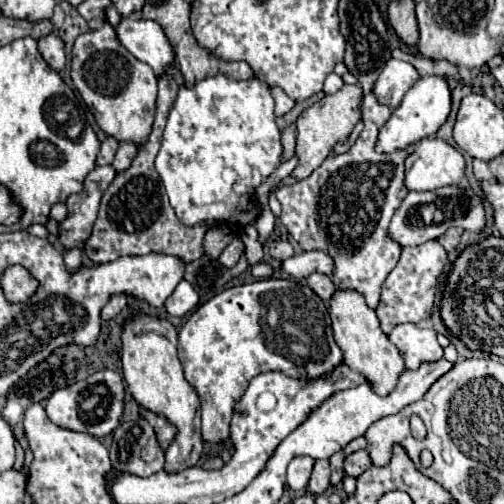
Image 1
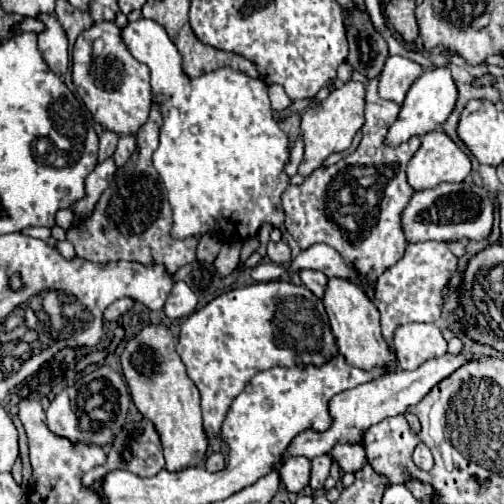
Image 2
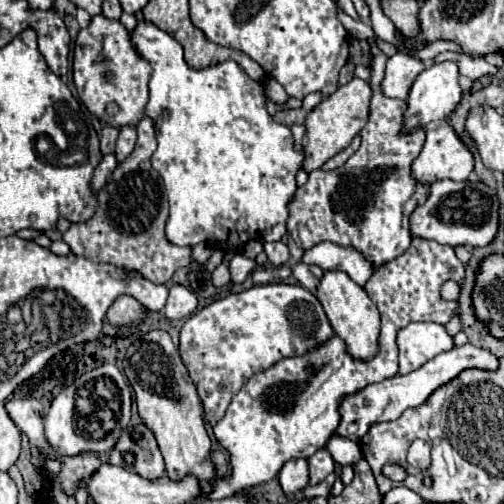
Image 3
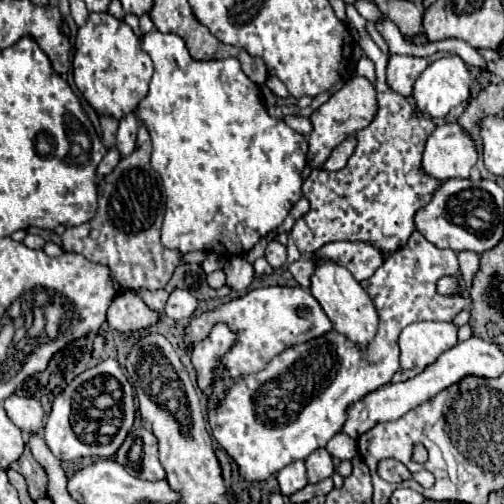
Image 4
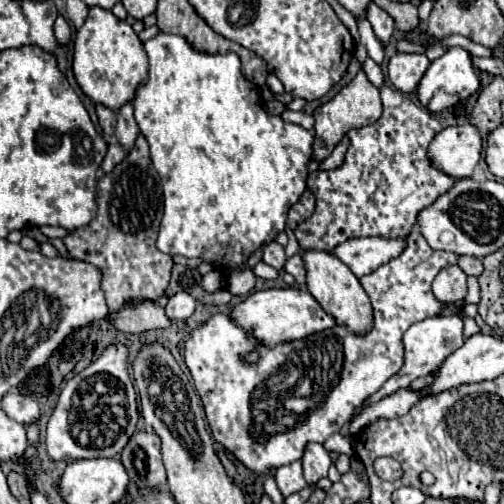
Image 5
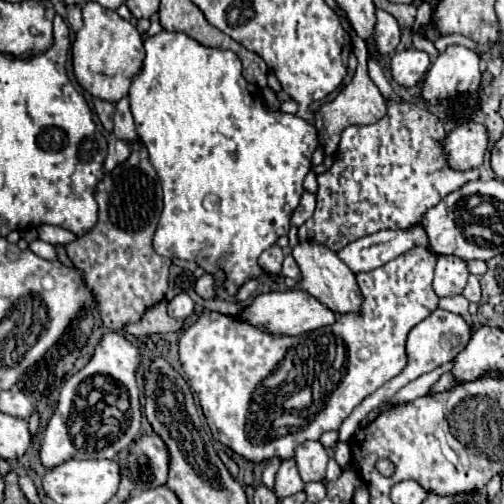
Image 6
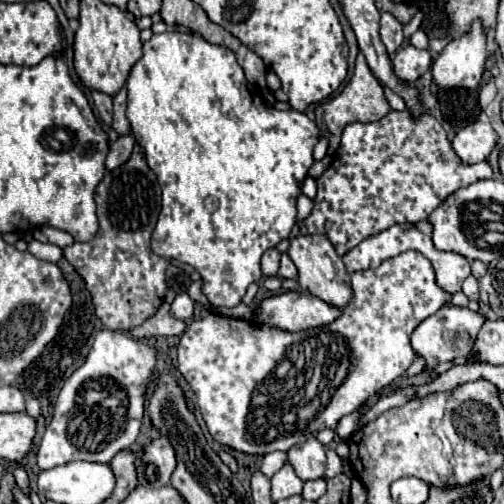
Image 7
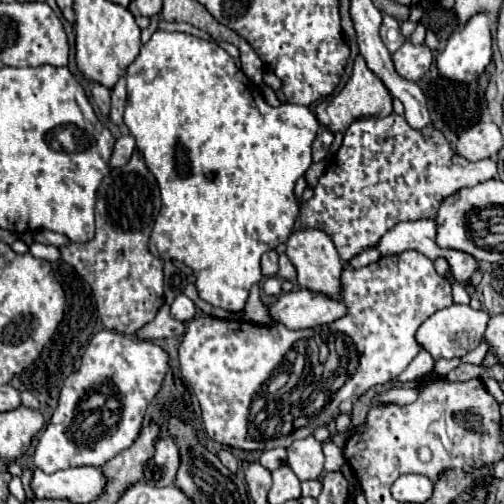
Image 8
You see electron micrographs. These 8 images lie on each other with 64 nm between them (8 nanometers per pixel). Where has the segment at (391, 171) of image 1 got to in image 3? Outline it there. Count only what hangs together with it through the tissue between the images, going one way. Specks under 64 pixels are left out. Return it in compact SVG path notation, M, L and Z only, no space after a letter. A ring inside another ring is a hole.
M374 46L374 64L372 64L372 76L370 76L370 88L372 88L372 98L370 98L370 116L368 124L362 128L362 144L360 148L344 162L344 166L324 172L324 170L314 170L308 176L308 182L304 186L296 188L296 200L288 204L288 220L286 228L288 234L294 238L294 242L302 248L308 250L314 244L320 242L334 242L344 248L354 248L358 250L368 262L372 262L372 268L378 270L380 266L388 264L390 260L398 258L404 254L404 250L410 246L410 222L408 216L416 208L414 204L422 204L428 196L428 186L418 184L410 176L410 164L414 158L420 154L424 146L424 130L414 130L410 134L402 134L402 120L406 112L406 102L396 100L396 98L386 98L382 94L382 78L384 78L384 64L386 56Z

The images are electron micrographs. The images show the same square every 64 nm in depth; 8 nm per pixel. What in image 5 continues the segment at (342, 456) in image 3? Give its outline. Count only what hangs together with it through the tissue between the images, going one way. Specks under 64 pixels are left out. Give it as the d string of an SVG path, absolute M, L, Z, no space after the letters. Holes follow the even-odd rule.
M332 434L326 442L324 442L324 448L328 452L336 452L336 454L346 454L346 456L352 456L354 450L352 450L352 438L344 436L344 434Z

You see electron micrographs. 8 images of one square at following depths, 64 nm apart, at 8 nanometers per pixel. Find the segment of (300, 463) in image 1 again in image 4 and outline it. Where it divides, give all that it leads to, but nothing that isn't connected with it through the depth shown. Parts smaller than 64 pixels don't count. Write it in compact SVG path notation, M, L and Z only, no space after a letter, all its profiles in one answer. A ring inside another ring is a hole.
M296 460L296 462L288 464L288 466L284 466L278 472L278 482L280 482L280 490L282 490L284 496L290 496L290 494L302 490L308 484L304 462Z

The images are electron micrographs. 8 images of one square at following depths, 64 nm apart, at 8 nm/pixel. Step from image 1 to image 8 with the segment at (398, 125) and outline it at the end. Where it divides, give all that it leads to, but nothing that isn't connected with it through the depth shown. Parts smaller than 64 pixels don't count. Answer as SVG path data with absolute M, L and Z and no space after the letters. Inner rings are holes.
M476 14L474 18L470 18L470 22L466 26L462 26L456 34L452 34L448 38L446 48L438 54L438 58L436 58L438 76L446 78L446 80L470 84L470 82L478 80L478 76L488 66L490 58L492 58L492 34L490 34L490 26L488 26L488 16Z

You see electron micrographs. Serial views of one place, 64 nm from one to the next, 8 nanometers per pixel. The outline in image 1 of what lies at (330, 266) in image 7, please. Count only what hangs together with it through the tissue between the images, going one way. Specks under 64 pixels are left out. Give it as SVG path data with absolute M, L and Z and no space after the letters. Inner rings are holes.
M336 290L336 294L330 300L330 318L332 318L336 344L344 352L344 364L360 372L366 378L366 382L372 384L378 396L386 396L388 392L392 392L392 388L396 388L396 380L400 378L400 372L404 372L406 366L398 348L382 332L376 312L366 306L364 296L352 290L348 292Z

